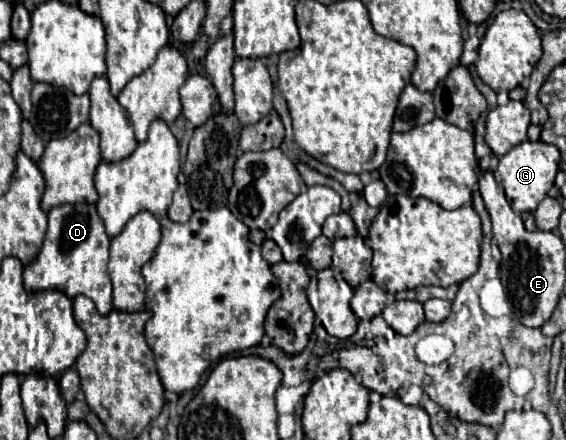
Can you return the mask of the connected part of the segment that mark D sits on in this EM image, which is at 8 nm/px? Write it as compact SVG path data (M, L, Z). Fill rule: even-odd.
M63 204L53 208L49 214L49 228L41 246L39 256L25 266L23 286L27 294L43 290L59 290L67 298L83 294L93 300L99 314L105 316L113 310L111 304L111 278L107 274L109 262L109 238L105 226L93 204Z

